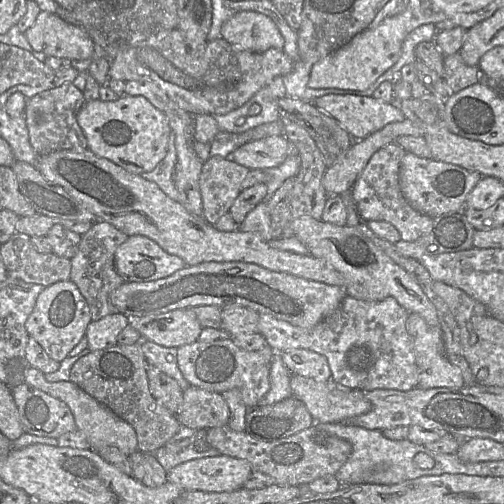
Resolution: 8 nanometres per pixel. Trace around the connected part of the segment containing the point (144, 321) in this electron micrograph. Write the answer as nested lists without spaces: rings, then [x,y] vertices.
[[[193,309],[143,316],[131,319],[130,324],[143,340],[176,348],[197,342],[203,330]]]

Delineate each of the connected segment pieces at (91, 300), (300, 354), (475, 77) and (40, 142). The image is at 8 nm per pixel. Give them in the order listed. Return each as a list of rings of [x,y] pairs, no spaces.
[[[96,221],[89,231],[81,236],[78,250],[71,259],[70,281],[76,284],[86,299],[92,321],[97,321],[115,313],[110,303],[110,294],[123,282],[114,265],[114,255],[119,245],[125,242],[128,235],[108,222]]]
[[[291,349],[281,353],[282,361],[292,375],[312,378],[319,382],[330,382],[332,372],[327,358],[309,349]]]
[[[460,52],[445,56],[444,67],[444,80],[451,93],[457,93],[477,83],[485,83],[489,78],[480,69],[479,65],[467,65],[462,59]]]
[[[73,82],[43,91],[26,100],[24,116],[29,140],[38,156],[61,150],[88,149],[87,139],[77,120],[77,115],[85,103],[83,92]]]

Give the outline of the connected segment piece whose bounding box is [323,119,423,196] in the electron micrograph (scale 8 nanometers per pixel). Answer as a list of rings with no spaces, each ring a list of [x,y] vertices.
[[[405,119],[389,123],[366,138],[355,141],[334,165],[326,169],[323,186],[327,195],[340,195],[351,190],[373,154],[401,136],[423,136],[423,130]]]

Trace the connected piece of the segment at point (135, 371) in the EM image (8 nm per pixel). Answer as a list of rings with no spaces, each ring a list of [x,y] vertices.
[[[141,343],[91,351],[72,366],[70,381],[128,422],[136,432],[138,450],[141,452],[157,451],[181,429],[177,416],[160,404],[150,392],[147,361]]]

